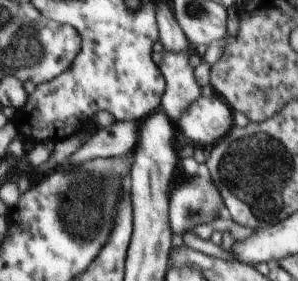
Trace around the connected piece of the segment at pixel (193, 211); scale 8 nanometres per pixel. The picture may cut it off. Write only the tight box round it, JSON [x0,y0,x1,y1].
[169,177,228,235]

